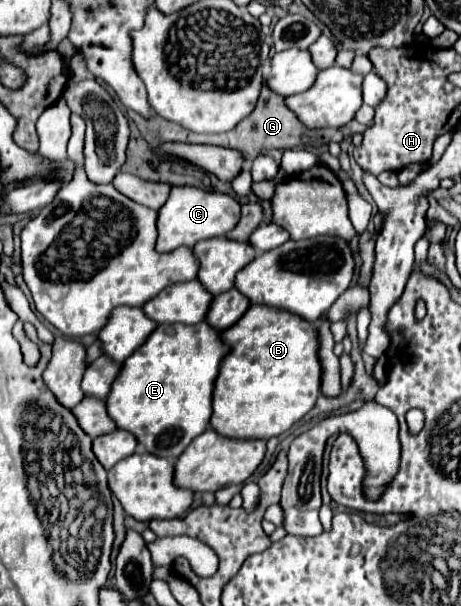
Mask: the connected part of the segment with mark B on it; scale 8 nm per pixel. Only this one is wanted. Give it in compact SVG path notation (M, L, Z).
M252 304L246 314L222 332L230 354L220 366L214 388L212 428L226 438L270 440L304 418L320 396L322 366L318 358L318 328L282 308Z

